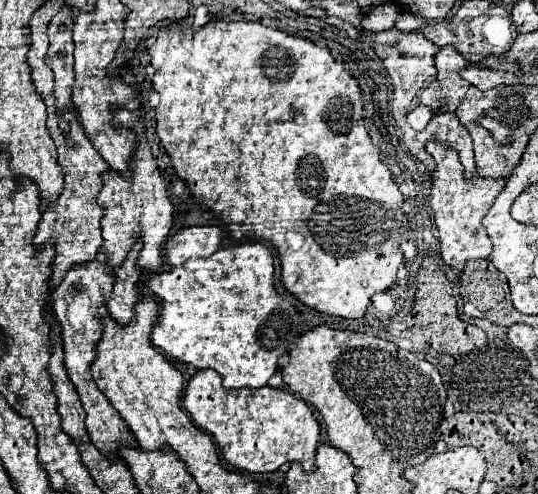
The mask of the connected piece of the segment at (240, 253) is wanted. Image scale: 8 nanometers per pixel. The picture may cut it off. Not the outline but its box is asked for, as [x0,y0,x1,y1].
[144,242,298,388]

